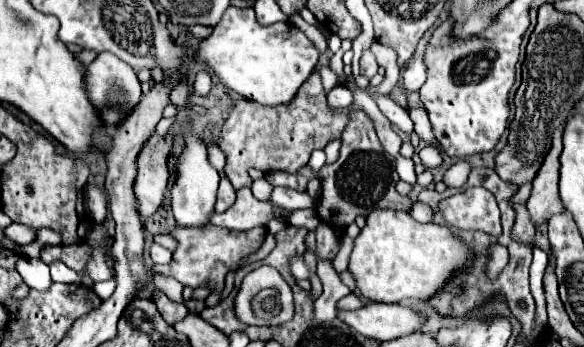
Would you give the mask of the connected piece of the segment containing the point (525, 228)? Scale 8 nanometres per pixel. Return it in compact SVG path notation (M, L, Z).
M520 205L516 211L516 223L512 229L512 237L528 247L534 247L534 233L536 233L536 229L532 227L532 223L528 219L528 211L524 205Z

